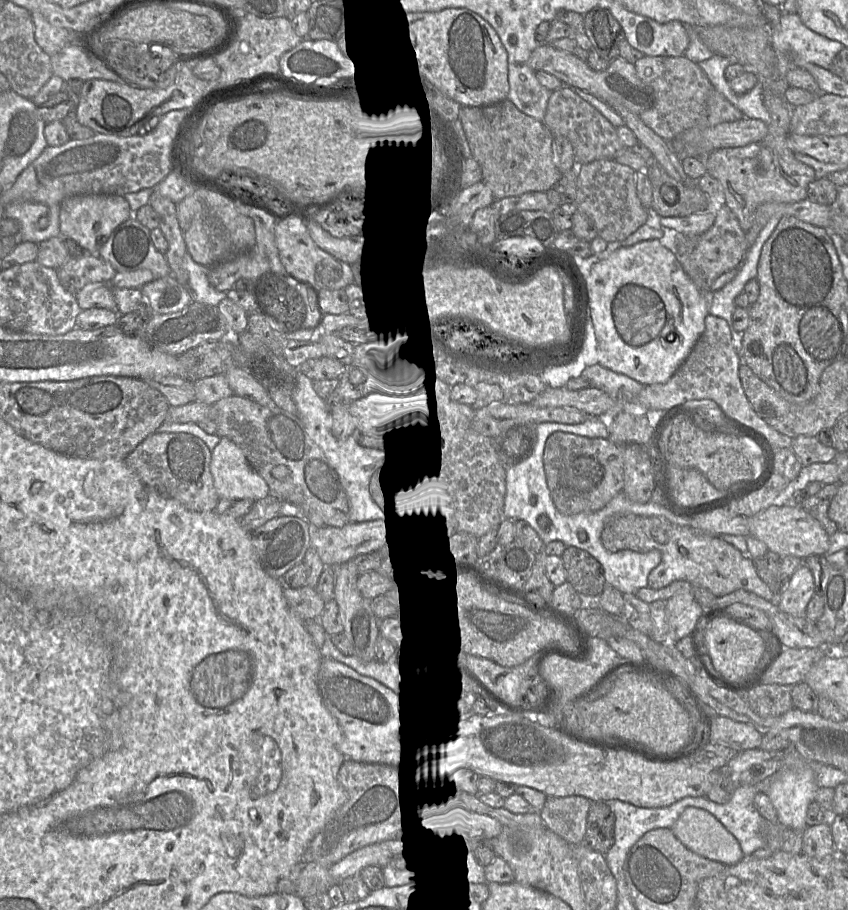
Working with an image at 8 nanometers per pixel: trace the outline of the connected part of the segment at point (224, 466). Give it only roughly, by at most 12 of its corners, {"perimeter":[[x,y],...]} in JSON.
{"perimeter":[[227,438],[212,451],[219,499],[270,495],[267,483]]}

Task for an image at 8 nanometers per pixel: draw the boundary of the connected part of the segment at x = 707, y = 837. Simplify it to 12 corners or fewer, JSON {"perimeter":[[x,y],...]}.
{"perimeter":[[687,807],[671,827],[689,850],[725,866],[744,853],[708,811]]}

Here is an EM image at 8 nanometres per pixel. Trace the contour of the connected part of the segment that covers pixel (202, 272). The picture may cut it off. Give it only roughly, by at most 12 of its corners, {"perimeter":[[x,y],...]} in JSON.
{"perimeter":[[188,251],[184,267],[193,301],[217,307],[227,298],[210,284],[209,269]]}

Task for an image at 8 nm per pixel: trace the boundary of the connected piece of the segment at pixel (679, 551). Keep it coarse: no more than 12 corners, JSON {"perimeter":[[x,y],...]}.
{"perimeter":[[615,514],[610,552],[660,551],[649,588],[776,594],[753,559],[665,517]]}

